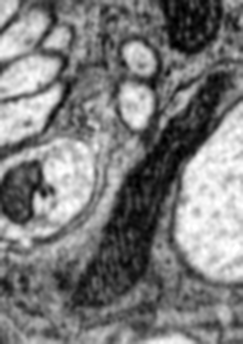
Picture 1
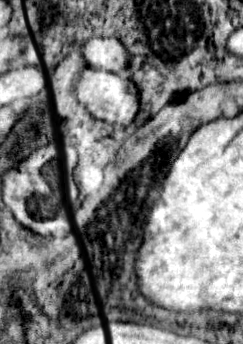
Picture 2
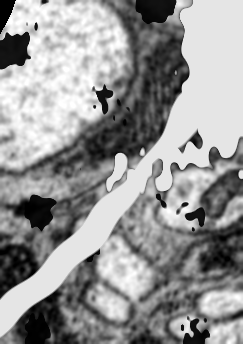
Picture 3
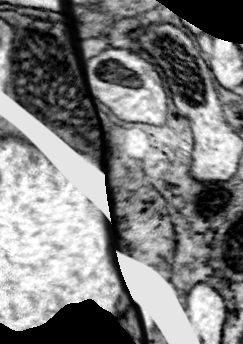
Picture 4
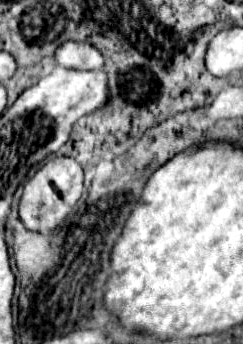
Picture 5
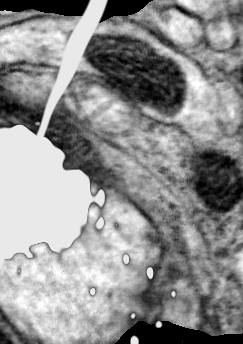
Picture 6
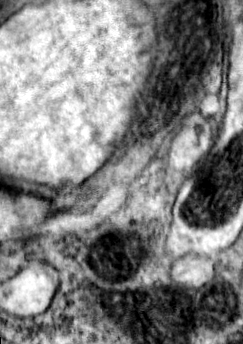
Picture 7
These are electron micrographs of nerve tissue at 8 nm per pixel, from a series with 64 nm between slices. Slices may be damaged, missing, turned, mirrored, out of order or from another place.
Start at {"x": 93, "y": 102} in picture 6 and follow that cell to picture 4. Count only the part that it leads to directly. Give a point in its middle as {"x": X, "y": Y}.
{"x": 146, "y": 103}

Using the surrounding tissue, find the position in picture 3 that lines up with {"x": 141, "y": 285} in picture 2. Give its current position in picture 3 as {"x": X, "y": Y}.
{"x": 117, "y": 45}

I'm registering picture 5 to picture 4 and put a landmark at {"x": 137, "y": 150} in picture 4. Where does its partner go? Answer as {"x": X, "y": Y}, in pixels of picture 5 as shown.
{"x": 109, "y": 166}

